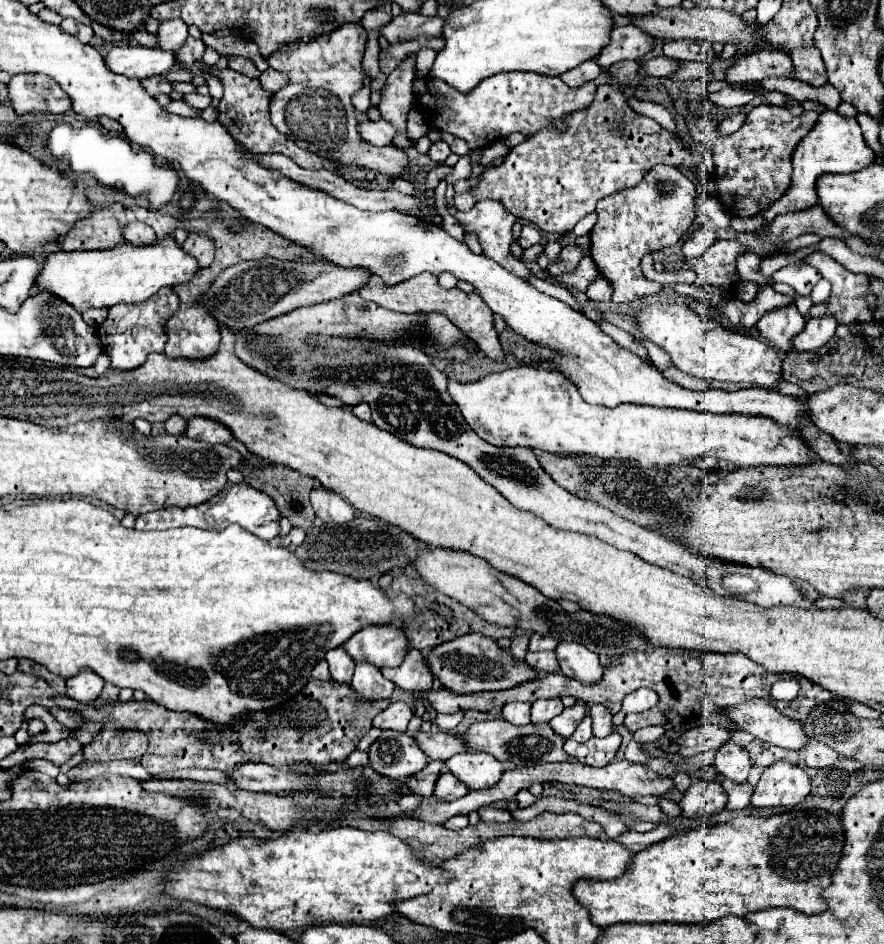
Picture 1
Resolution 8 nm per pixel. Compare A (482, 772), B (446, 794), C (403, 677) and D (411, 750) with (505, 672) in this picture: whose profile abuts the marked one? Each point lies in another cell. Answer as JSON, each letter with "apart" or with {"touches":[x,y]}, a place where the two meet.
{"A":"apart","B":"apart","C":{"touches":[429,668]},"D":"apart"}

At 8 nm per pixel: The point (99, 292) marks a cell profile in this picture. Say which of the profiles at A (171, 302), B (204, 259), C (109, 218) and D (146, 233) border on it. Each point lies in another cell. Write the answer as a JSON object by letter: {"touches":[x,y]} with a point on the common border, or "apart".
{"A":{"touches":[140,301]},"B":{"touches":[190,255]},"C":{"touches":[93,250]},"D":{"touches":[140,245]}}

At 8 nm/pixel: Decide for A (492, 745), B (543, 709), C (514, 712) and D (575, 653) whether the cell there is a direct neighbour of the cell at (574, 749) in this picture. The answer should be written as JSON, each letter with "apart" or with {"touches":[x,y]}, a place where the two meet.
{"A":{"touches":[564,749]},"B":"apart","C":"apart","D":"apart"}

